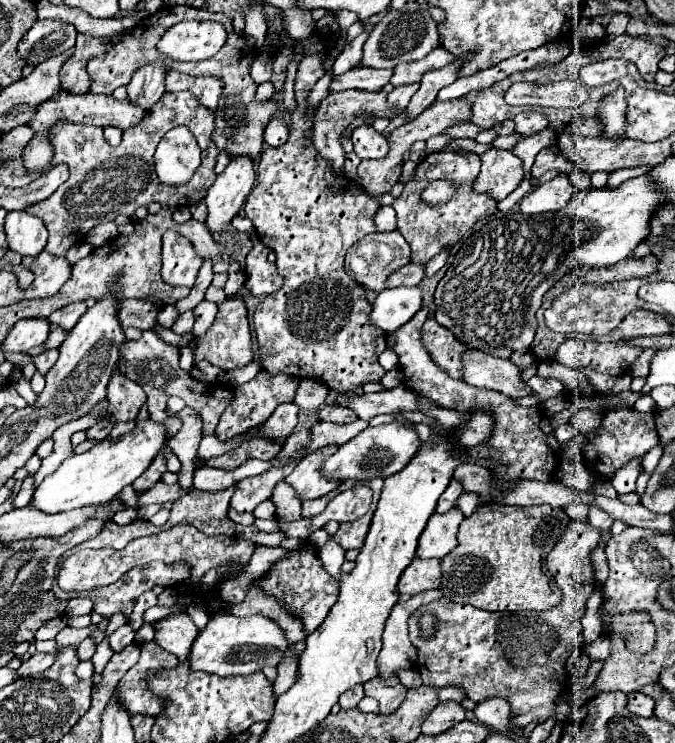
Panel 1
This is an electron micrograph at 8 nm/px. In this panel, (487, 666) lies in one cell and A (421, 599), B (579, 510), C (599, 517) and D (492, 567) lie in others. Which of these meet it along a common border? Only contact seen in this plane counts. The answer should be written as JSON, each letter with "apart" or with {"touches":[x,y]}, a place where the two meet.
{"A":{"touches":[408,629]},"B":{"touches":[579,521]},"C":{"touches":[596,529]},"D":{"touches":[522,609]}}

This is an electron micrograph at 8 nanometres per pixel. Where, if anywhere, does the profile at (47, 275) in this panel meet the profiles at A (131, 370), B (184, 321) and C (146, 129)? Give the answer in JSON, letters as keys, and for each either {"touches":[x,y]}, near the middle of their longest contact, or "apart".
{"A":"apart","B":"apart","C":{"touches":[53,254]}}

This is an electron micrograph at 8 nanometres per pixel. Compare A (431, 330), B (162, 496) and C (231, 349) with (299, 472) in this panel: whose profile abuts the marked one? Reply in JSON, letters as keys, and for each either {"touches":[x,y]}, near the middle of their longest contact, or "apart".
{"A":"apart","B":"apart","C":"apart"}

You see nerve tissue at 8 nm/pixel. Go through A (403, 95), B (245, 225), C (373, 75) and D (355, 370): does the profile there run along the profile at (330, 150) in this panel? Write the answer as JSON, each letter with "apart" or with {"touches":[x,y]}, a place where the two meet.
{"A":{"touches":[390,107]},"B":"apart","C":{"touches":[357,89]},"D":{"touches":[318,153]}}

